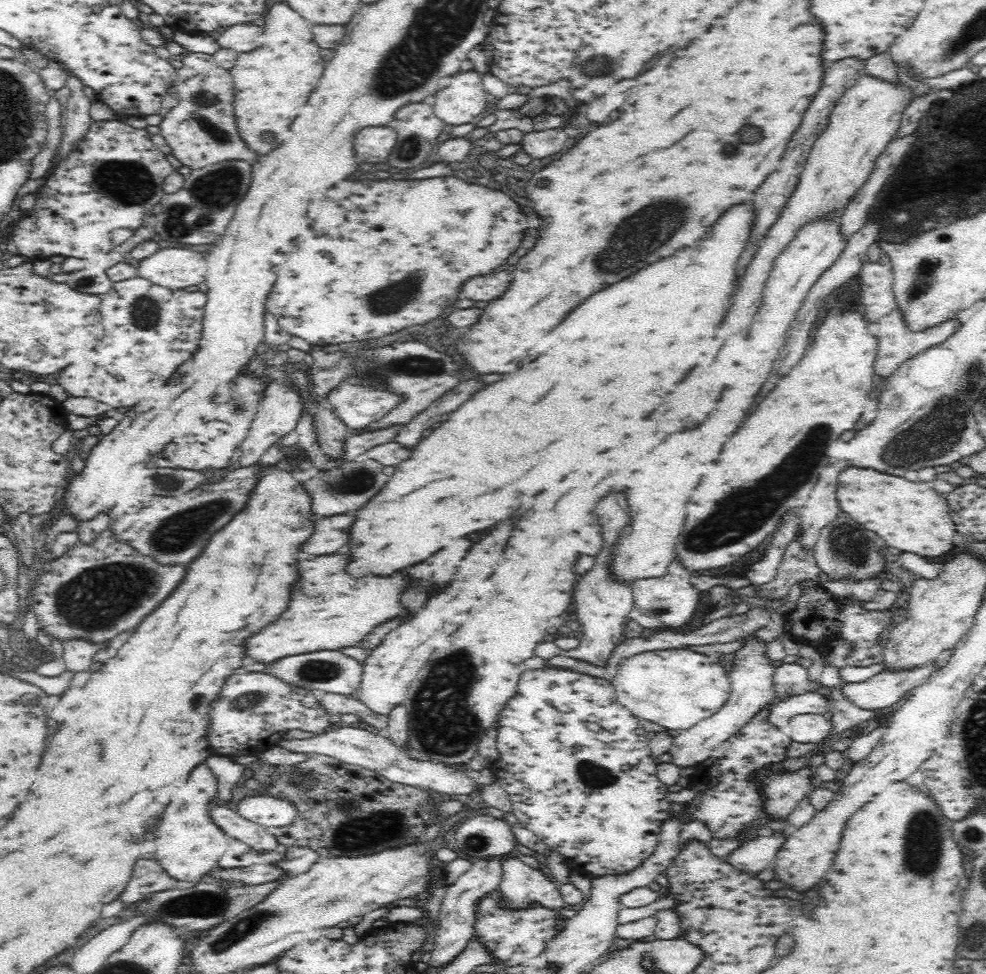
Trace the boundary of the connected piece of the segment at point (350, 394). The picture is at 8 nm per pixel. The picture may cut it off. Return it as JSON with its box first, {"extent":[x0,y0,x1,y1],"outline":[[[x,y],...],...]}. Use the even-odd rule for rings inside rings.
{"extent":[325,380,399,428],"outline":[[[352,380],[332,387],[325,394],[325,399],[347,428],[368,426],[399,401],[395,394],[374,390],[371,386]]]}

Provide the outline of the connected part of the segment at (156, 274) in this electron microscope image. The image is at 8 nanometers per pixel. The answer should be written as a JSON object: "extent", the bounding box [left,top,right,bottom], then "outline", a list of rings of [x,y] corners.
{"extent":[133,248,206,290],"outline":[[[158,248],[133,263],[138,276],[170,290],[198,286],[206,272],[202,256],[184,248]]]}

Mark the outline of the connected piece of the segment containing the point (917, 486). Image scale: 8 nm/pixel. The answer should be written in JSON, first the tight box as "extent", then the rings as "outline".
{"extent":[836,468,956,558],"outline":[[[850,468],[840,474],[836,496],[844,512],[864,528],[882,536],[892,548],[924,558],[936,558],[954,548],[952,536],[956,534],[956,524],[952,522],[952,510],[946,500],[924,482],[910,482],[900,476],[880,474],[866,468]]]}

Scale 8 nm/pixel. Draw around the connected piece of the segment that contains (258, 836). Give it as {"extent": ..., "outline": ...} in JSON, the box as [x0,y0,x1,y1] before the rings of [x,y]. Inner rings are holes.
{"extent":[207,804,281,852],"outline":[[[212,804],[207,809],[211,821],[220,827],[228,838],[240,840],[259,852],[264,850],[281,850],[276,839],[268,834],[266,827],[246,820],[232,811],[228,806]]]}

